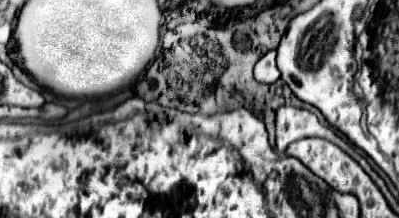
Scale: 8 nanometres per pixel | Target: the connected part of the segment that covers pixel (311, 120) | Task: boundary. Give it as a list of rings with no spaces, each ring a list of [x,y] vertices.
[[[282,105],[276,111],[276,151],[284,153],[284,149],[298,139],[304,137],[322,137],[328,139],[332,143],[336,143],[338,147],[342,147],[348,155],[352,155],[358,163],[366,163],[364,155],[356,153],[356,149],[346,143],[340,135],[336,135],[330,127],[322,125],[314,113],[306,111],[306,109],[296,109],[296,107],[288,107]]]

